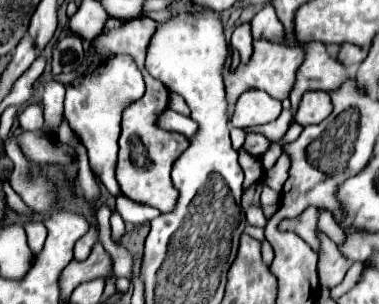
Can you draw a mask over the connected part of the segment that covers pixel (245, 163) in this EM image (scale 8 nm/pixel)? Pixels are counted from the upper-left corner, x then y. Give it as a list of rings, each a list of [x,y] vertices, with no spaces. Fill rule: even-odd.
[[[242,149],[238,153],[240,153],[240,167],[244,169],[244,187],[248,187],[248,185],[252,185],[254,181],[258,181],[264,175],[262,161],[256,159],[256,157],[250,157]]]

